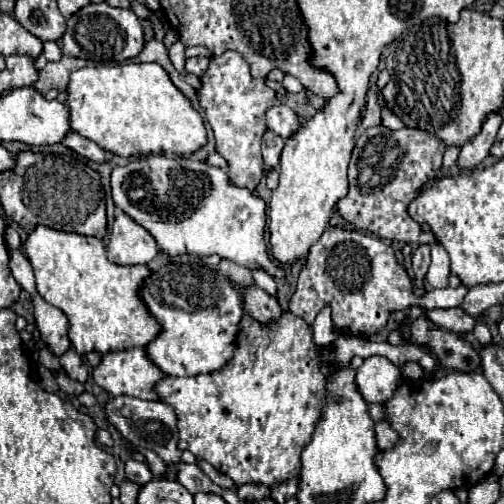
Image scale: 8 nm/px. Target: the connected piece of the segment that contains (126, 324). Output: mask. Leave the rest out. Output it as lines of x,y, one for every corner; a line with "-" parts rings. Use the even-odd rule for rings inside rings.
41,224
29,232
21,248
31,262
41,298
67,316
69,340
77,354
89,350
105,354
109,350
143,348
159,334
159,324
139,298
141,282
151,274
149,266
113,264
105,254
103,240
59,232

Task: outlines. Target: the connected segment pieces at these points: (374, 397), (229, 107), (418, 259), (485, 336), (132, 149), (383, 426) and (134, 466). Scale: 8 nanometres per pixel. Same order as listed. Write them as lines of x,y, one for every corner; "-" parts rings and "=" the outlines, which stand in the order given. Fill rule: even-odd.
369,356
357,368
355,384
369,404
385,404
401,384
401,370
387,358
=
225,52
211,60
207,72
201,76
197,96
207,122
213,128
217,152
227,160
227,176
231,184
255,190
261,182
261,136
267,130
265,112
267,108
281,104
275,90
271,90
265,80
249,74
249,64
237,52
=
423,244
423,246
419,246
419,248
415,250
415,254
413,254
413,276
415,276
415,286
417,286
417,288
423,288
423,284
425,284
425,274
427,274
429,262
431,262
429,246
=
479,318
476,320
473,335
481,345
487,346
492,344
492,336
487,325
=
117,64
117,66
87,66
71,72
67,86
67,106
71,112
71,130
97,142
103,150
117,156
147,156
147,154
191,154
207,142
203,118
191,102
173,86
171,78
159,64
=
377,420
375,422
375,440
377,440
379,450
389,450
397,442
397,432
385,420
=
129,460
125,464
125,478
131,480
131,482
135,482
135,484
139,484
139,486
143,486
149,480
153,480
153,474
151,474
151,470
149,470
149,466
145,462

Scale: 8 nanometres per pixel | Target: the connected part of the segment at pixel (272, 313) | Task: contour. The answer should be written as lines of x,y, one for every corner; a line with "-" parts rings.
249,284
245,288
239,288
239,292
243,296
243,308
245,308
245,312
251,314
261,324
267,324
267,322
275,320
283,312
281,306
277,304
277,298
273,298
267,292
263,292
255,284

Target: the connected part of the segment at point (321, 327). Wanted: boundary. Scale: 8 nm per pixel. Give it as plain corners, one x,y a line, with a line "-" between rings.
325,306
325,308
317,314
317,318
315,318
315,324
313,324
313,340
315,340
317,348
325,348
325,346
329,346
337,336
339,336
339,332
337,332
337,328
335,328
333,322
331,322
331,310
329,310
329,306

